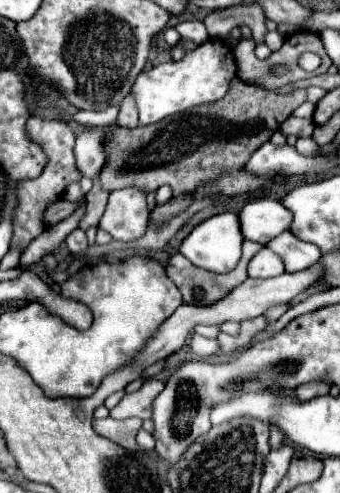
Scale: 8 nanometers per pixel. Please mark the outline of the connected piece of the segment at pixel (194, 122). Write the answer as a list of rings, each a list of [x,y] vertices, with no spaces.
[[[235,77],[229,85],[229,93],[221,101],[187,109],[185,113],[177,113],[147,127],[117,127],[109,131],[105,141],[107,161],[101,169],[103,189],[139,187],[155,191],[161,185],[171,185],[175,197],[191,193],[197,185],[213,181],[213,177],[221,173],[241,169],[253,151],[271,139],[277,125],[293,113],[295,103],[303,101],[305,89],[279,95]]]

